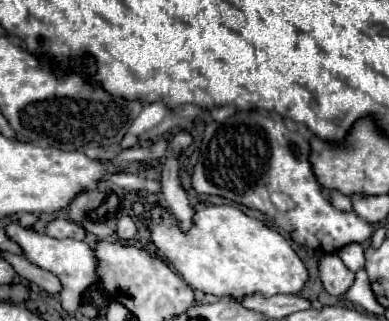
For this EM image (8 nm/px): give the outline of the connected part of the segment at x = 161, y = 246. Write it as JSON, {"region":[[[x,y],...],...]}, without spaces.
{"region":[[[134,204],[134,214],[146,212],[146,224],[156,248],[194,290],[226,300],[242,300],[256,292],[270,298],[274,294],[298,294],[304,288],[308,270],[280,232],[234,206],[198,204],[194,210],[194,230],[178,234],[178,226],[174,226],[174,218],[166,208],[146,210],[142,204]]]}

